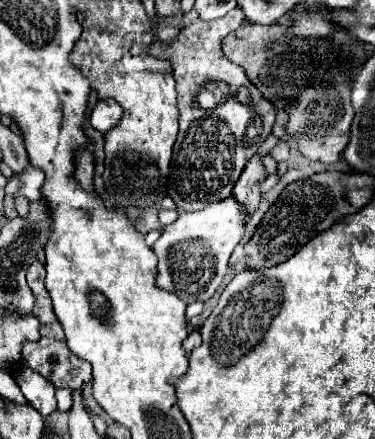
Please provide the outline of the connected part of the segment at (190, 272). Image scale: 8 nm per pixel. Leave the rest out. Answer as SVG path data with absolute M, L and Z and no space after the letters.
M234 196L212 202L198 212L180 214L174 224L162 230L162 236L152 246L158 256L156 284L168 292L174 292L186 304L196 300L206 302L220 286L228 268L228 258L236 244L244 238L248 220L250 212Z

